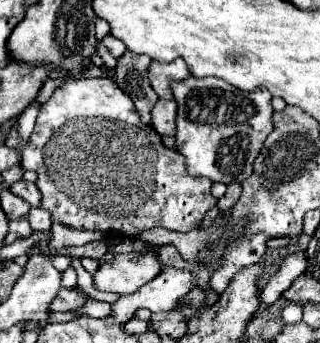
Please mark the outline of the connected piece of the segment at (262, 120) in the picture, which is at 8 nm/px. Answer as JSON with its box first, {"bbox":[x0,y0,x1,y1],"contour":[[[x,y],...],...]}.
{"bbox":[173,77,273,183],"contour":[[[187,77],[185,81],[173,83],[173,95],[177,101],[177,131],[175,131],[175,149],[187,159],[187,171],[193,177],[209,177],[211,181],[219,183],[241,183],[253,173],[253,161],[257,153],[261,151],[261,145],[265,137],[273,131],[271,115],[271,93],[265,87],[259,87],[251,93],[241,91],[227,81],[221,81],[217,77]]]}

